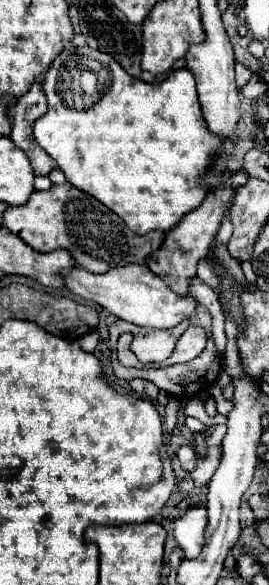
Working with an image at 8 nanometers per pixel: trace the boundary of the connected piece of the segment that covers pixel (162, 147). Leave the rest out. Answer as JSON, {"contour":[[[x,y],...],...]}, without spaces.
{"contour":[[[83,45],[65,47],[47,69],[41,85],[49,109],[35,121],[35,141],[55,159],[57,167],[73,187],[99,199],[105,207],[117,213],[129,229],[137,235],[145,235],[153,229],[169,231],[183,215],[201,205],[205,189],[197,179],[213,163],[221,139],[211,135],[205,127],[195,79],[189,69],[173,71],[161,83],[145,83],[131,77],[111,55]]]}

